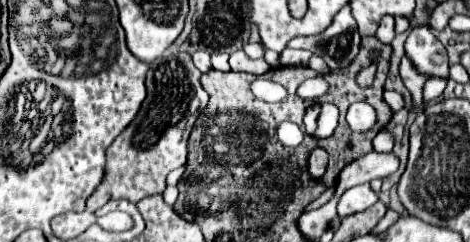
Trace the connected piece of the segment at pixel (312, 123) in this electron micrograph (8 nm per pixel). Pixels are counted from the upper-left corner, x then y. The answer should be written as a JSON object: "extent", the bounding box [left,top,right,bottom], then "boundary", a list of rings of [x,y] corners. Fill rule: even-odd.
{"extent":[303,104,321,137],"boundary":[[[315,104],[314,106],[310,107],[303,118],[305,131],[307,134],[315,137],[315,130],[317,128],[317,118],[320,114],[321,106],[319,104]]]}

